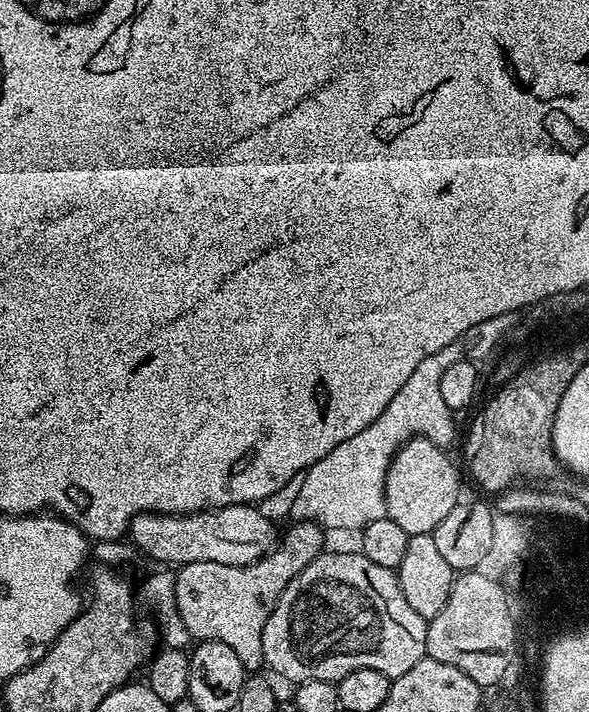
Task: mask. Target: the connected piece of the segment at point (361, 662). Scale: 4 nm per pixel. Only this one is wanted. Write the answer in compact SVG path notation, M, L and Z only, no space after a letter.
M328 550L314 558L314 562L298 574L298 578L288 583L282 598L278 598L278 606L274 606L274 614L270 614L266 630L262 630L262 654L267 667L272 667L278 675L285 676L291 682L339 682L346 673L359 668L378 670L389 678L395 678L406 674L414 662L425 659L427 629L428 621L410 606L410 602L406 602L400 577L393 569L377 566L356 550Z

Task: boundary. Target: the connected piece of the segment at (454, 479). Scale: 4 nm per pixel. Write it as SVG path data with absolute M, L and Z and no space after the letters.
M407 440L396 452L386 474L386 515L398 522L409 536L426 536L454 510L462 477L456 473L452 460L445 449L429 440Z

